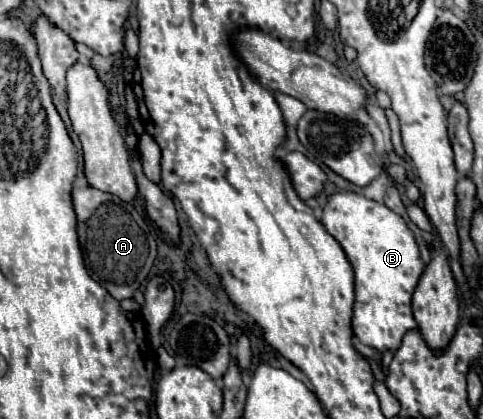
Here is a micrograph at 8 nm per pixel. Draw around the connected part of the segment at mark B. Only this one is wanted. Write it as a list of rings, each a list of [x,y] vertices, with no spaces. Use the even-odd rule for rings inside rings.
[[[338,191],[328,197],[322,211],[322,225],[342,245],[350,265],[354,267],[354,335],[364,345],[378,351],[396,351],[404,333],[416,327],[410,301],[424,271],[412,231],[406,221],[384,203],[372,201],[354,191]]]

